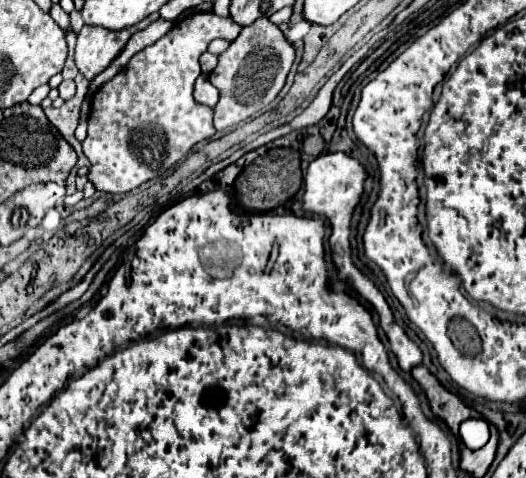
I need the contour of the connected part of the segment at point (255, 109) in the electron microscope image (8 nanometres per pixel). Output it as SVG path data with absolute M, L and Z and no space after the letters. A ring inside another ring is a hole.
M261 17L253 25L243 27L239 37L229 45L229 49L219 55L219 65L209 73L209 81L221 93L215 107L215 129L223 131L227 127L239 125L241 121L269 107L283 89L293 61L295 47L287 41L283 31L269 21L269 17Z

